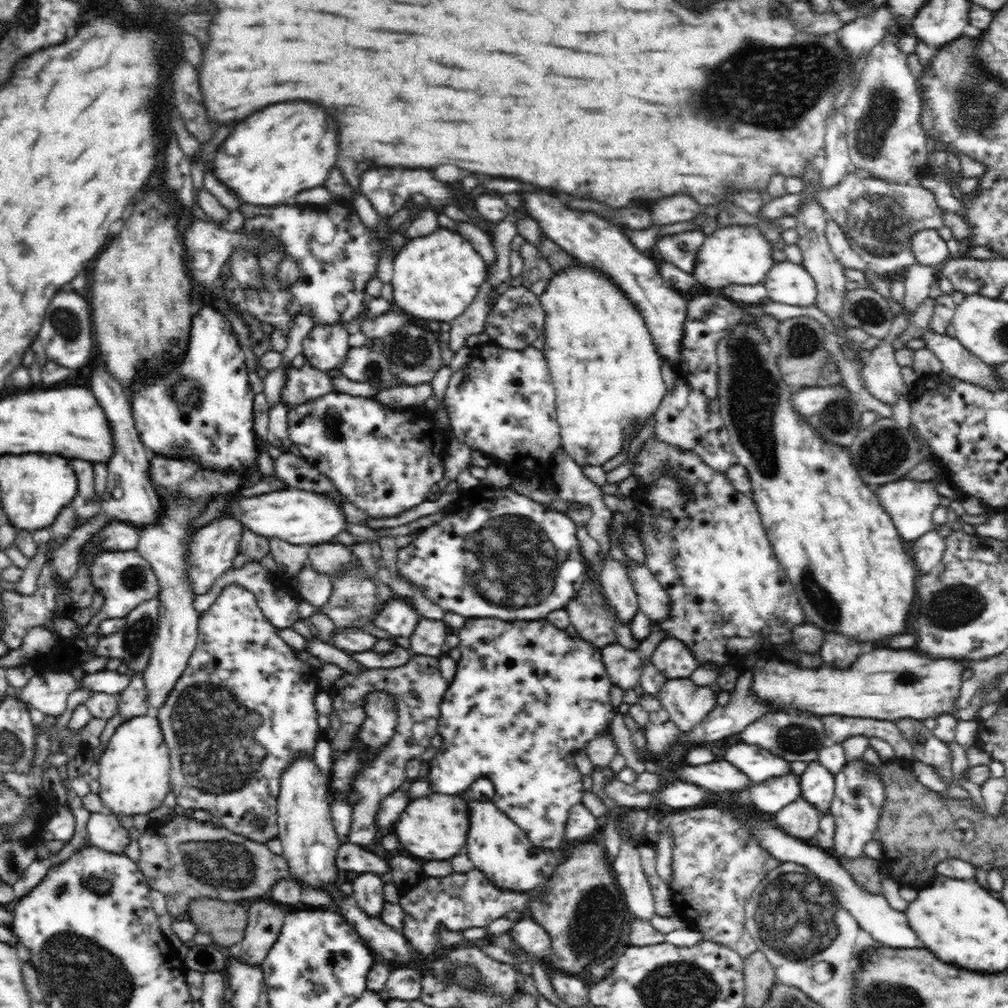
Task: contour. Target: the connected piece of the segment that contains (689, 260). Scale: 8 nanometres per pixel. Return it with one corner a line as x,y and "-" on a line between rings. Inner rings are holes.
698,229
664,235
658,238
659,253
664,261
674,264
683,272
692,273
697,262
697,253
706,235

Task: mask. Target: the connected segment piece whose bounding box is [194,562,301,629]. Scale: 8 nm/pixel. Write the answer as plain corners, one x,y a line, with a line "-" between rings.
247,562
240,568
232,566
226,570
221,577
216,579
214,586
206,594
195,596
194,604
196,611
202,615
214,604
216,597
222,592
225,586
238,584
242,586
242,588
252,592
256,597
256,602
262,614
270,621
270,624
273,624
277,629
290,628
296,620
301,618
300,613
298,613
298,601
300,596
294,594
293,589
289,588
289,585
284,582
284,578
280,577
278,574
279,573
274,573
274,575
271,575
266,572
258,562

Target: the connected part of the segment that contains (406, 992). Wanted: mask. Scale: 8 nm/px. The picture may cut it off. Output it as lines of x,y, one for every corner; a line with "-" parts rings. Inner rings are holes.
401,967
394,969
385,984
385,991
392,999
416,1000
421,995
422,972
414,968

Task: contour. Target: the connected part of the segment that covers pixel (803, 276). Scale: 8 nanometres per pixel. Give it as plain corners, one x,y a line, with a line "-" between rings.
789,261
777,263
768,272
763,286
768,301
787,305
814,306
819,294
813,276
804,266

